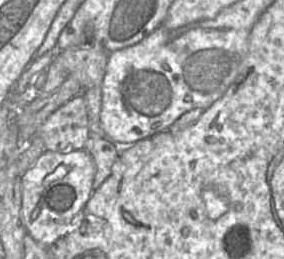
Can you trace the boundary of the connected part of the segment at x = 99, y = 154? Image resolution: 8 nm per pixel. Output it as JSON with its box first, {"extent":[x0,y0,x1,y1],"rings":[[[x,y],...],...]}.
{"extent":[84,134,121,190],"rings":[[[91,134],[85,142],[84,150],[91,156],[96,167],[93,190],[98,189],[110,176],[120,148],[121,146],[114,144],[109,138],[99,137],[96,134]]]}

